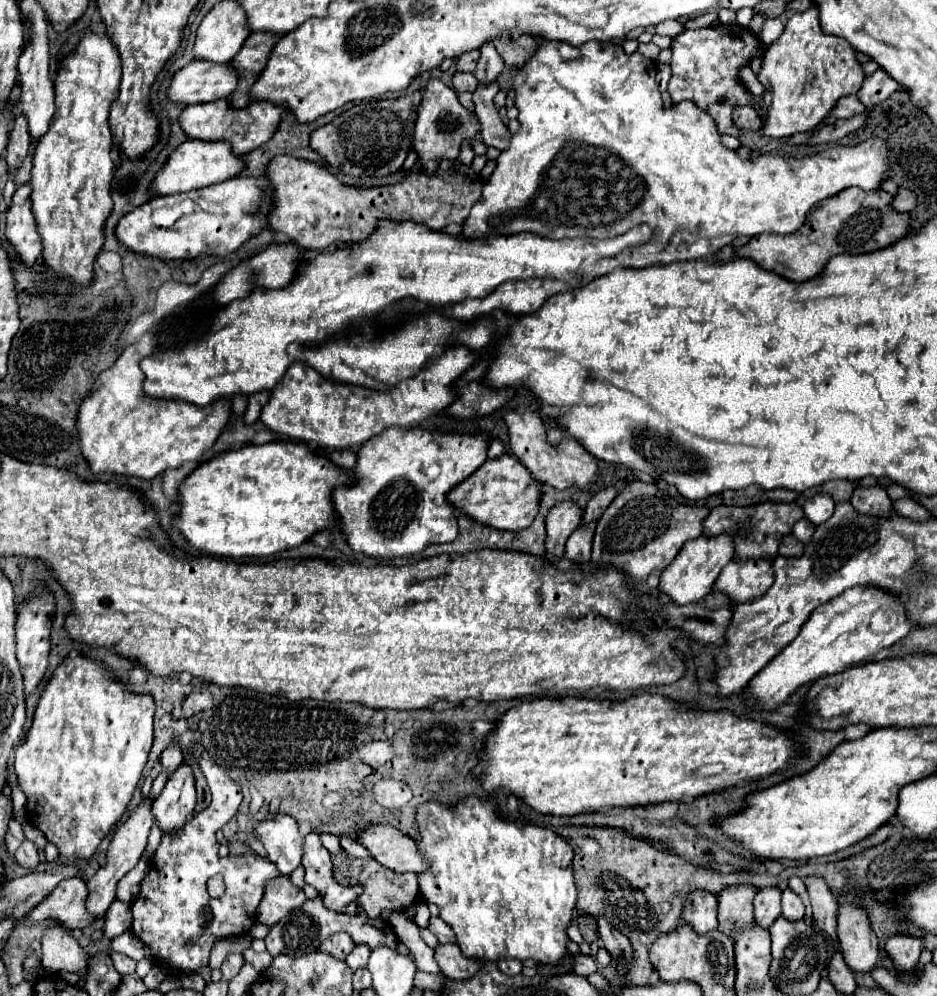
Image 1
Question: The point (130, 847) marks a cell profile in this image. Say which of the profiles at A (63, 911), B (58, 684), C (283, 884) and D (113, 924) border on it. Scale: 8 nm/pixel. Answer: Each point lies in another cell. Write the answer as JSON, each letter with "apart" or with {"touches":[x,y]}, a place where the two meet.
{"A":{"touches":[86,904]},"B":{"touches":[119,822]},"C":"apart","D":{"touches":[109,906]}}

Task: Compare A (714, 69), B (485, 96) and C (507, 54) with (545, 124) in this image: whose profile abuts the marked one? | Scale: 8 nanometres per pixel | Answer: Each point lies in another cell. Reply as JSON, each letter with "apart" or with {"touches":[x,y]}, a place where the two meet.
{"A":{"touches":[703,110]},"B":{"touches":[508,144]},"C":{"touches":[530,56]}}

